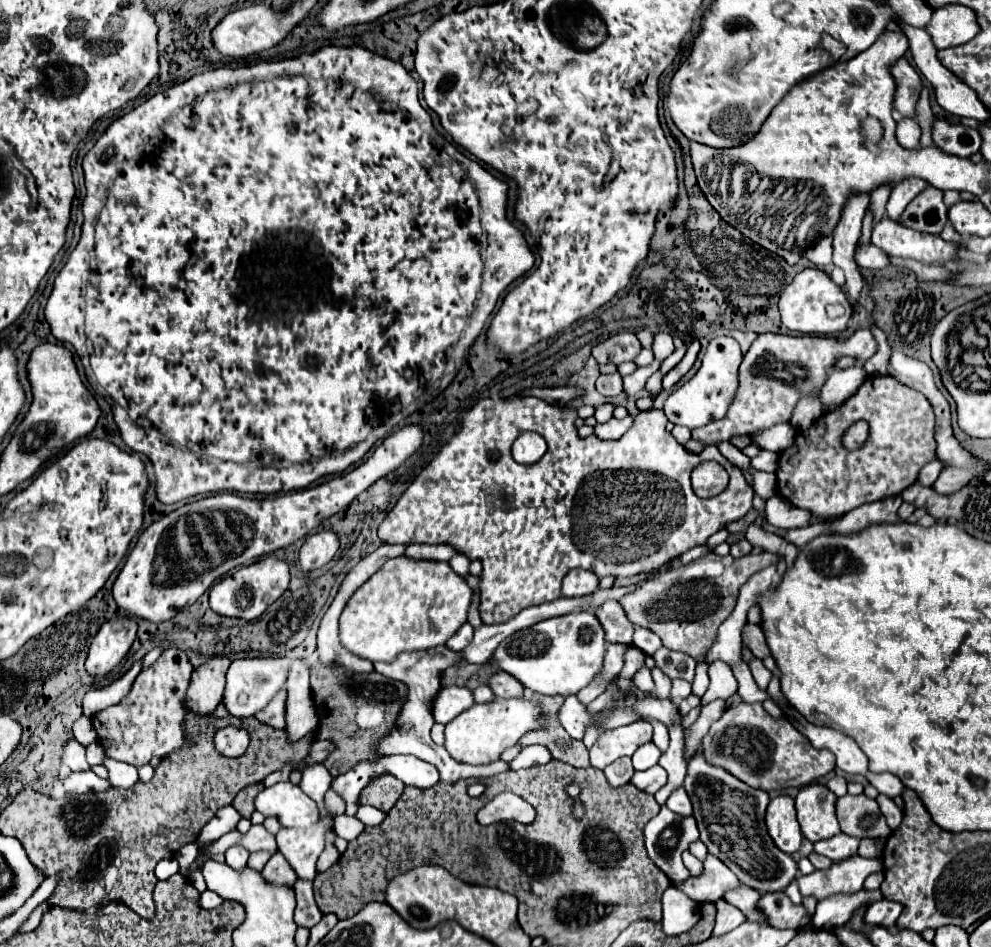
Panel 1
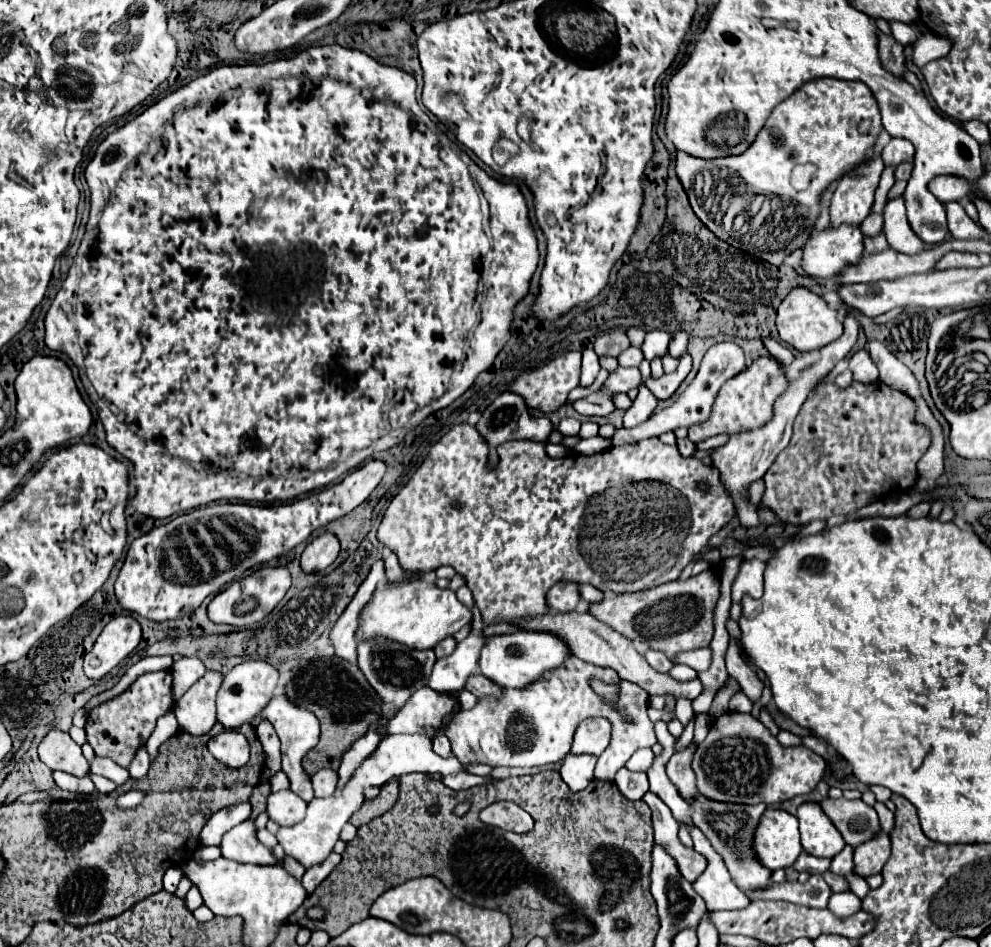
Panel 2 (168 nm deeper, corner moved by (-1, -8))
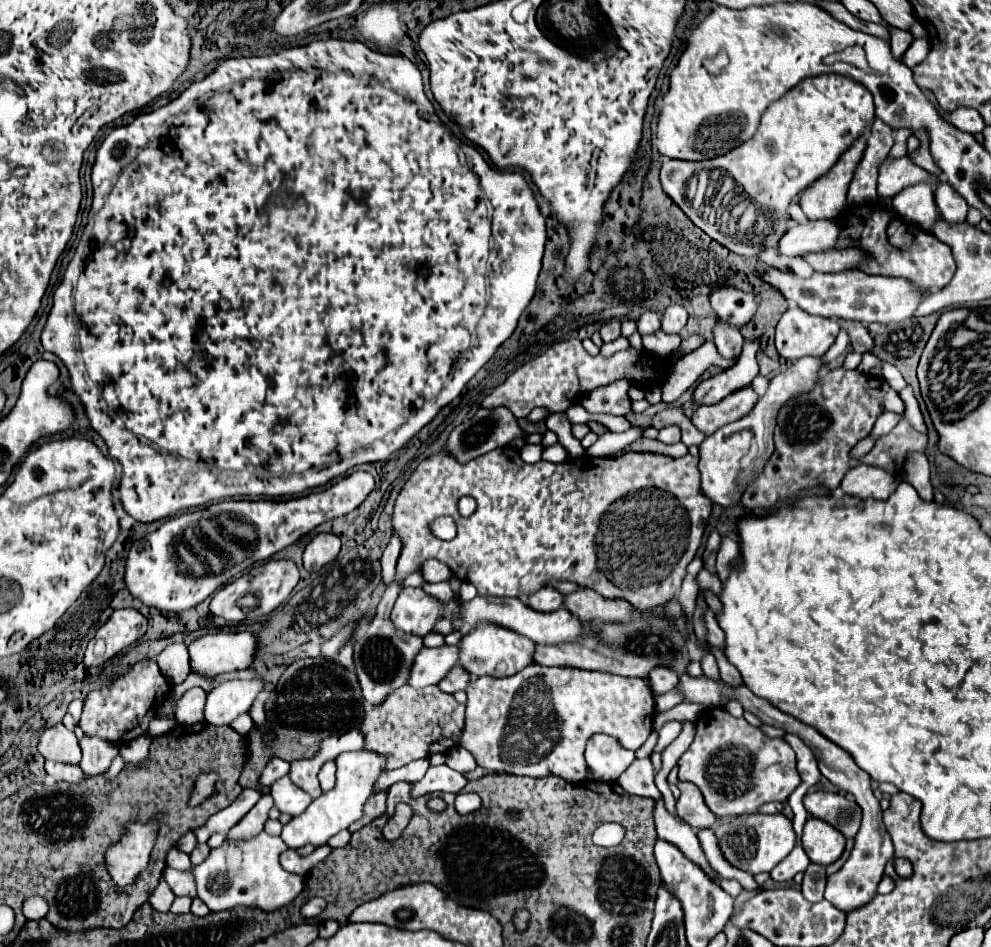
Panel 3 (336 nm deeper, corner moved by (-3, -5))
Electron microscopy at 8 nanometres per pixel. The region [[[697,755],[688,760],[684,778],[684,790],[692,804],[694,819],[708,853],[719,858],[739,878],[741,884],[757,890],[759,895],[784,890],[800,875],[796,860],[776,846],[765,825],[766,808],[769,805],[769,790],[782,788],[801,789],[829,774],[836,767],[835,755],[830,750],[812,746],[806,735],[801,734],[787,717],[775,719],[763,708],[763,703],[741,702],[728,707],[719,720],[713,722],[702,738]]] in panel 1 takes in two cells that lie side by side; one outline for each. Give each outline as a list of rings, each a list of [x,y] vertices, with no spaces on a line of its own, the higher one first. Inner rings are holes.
[[[741,702],[728,707],[709,727],[700,749],[707,763],[729,771],[751,788],[765,792],[782,788],[801,789],[836,767],[835,755],[830,750],[812,746],[806,735],[796,730],[787,717],[772,718],[761,702]]]
[[[702,751],[688,760],[684,790],[692,804],[694,819],[708,853],[719,858],[739,878],[741,884],[757,890],[759,895],[784,890],[800,875],[796,860],[776,846],[765,825],[768,792],[751,788],[729,771],[705,761]]]

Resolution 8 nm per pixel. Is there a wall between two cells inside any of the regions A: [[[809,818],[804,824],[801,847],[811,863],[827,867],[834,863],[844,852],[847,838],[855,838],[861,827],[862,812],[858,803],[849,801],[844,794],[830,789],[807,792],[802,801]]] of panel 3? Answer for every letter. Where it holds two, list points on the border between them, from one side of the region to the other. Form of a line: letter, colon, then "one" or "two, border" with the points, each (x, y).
A: two, border (809, 817), (819, 818), (831, 824), (847, 837)

